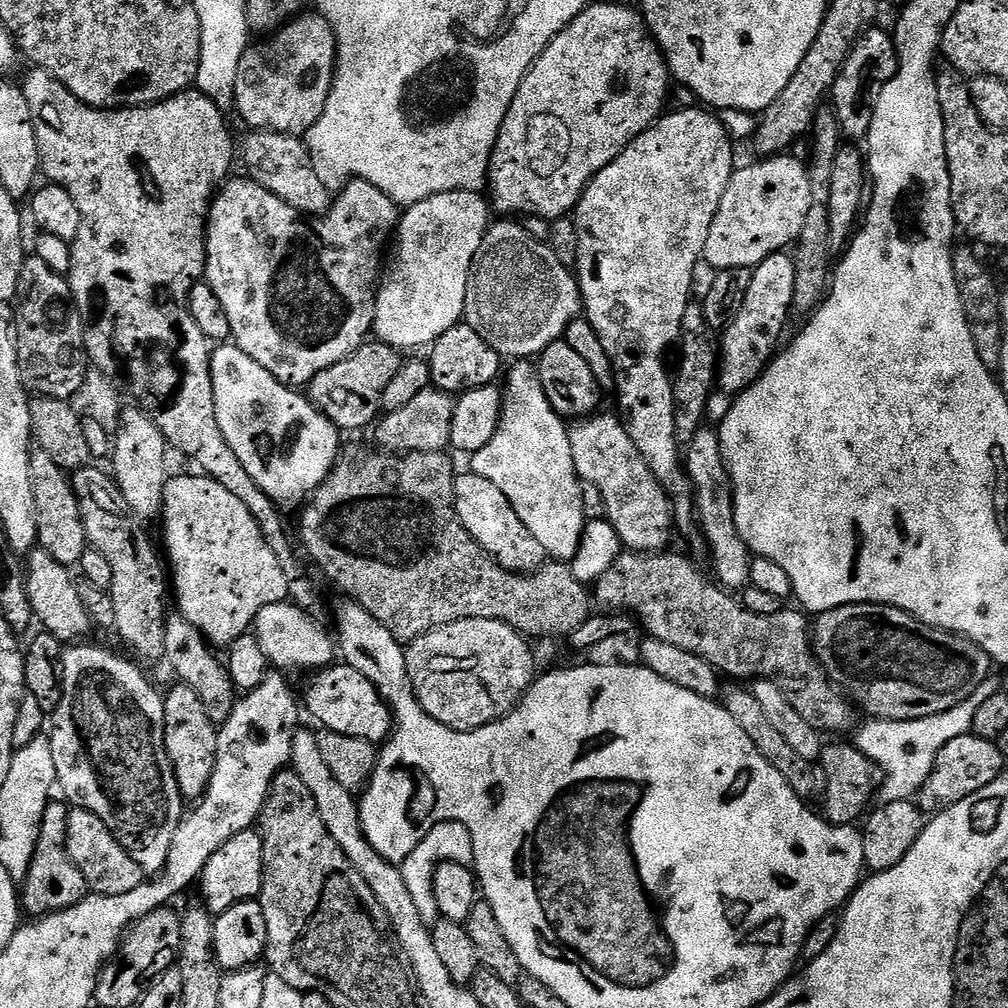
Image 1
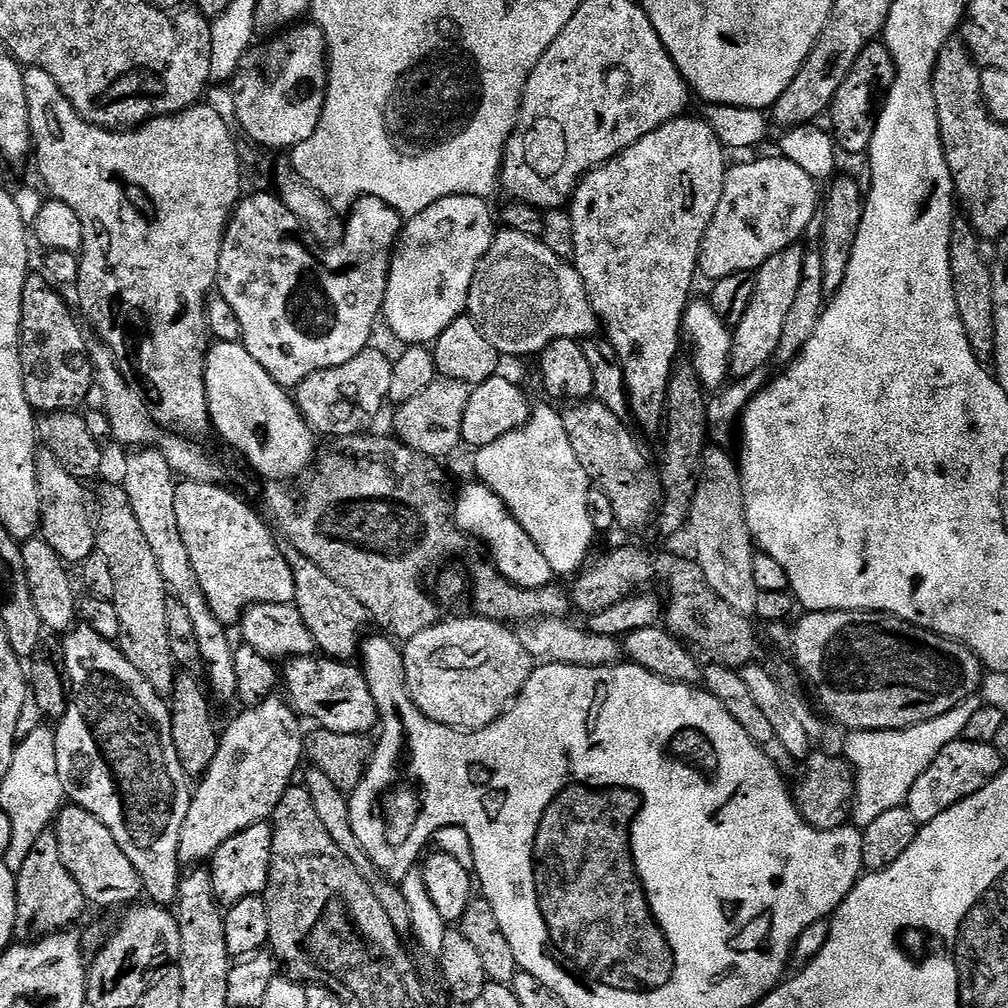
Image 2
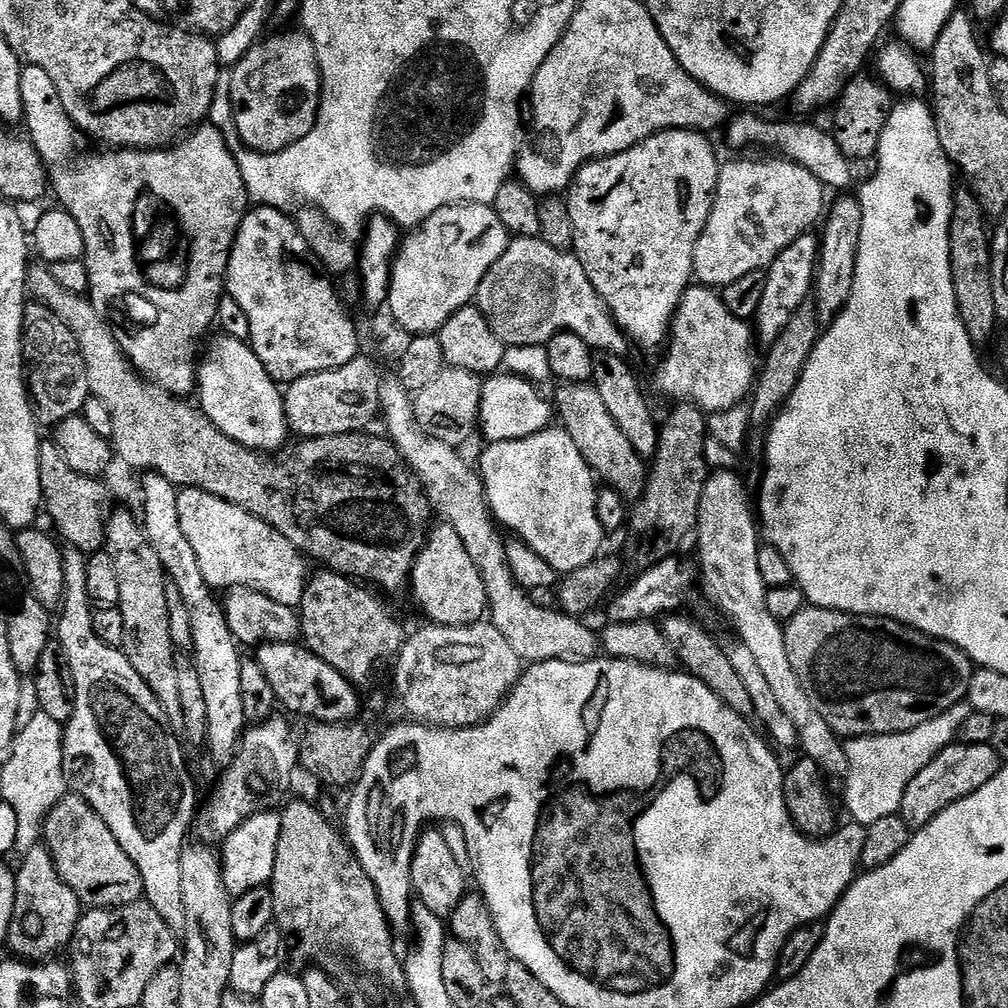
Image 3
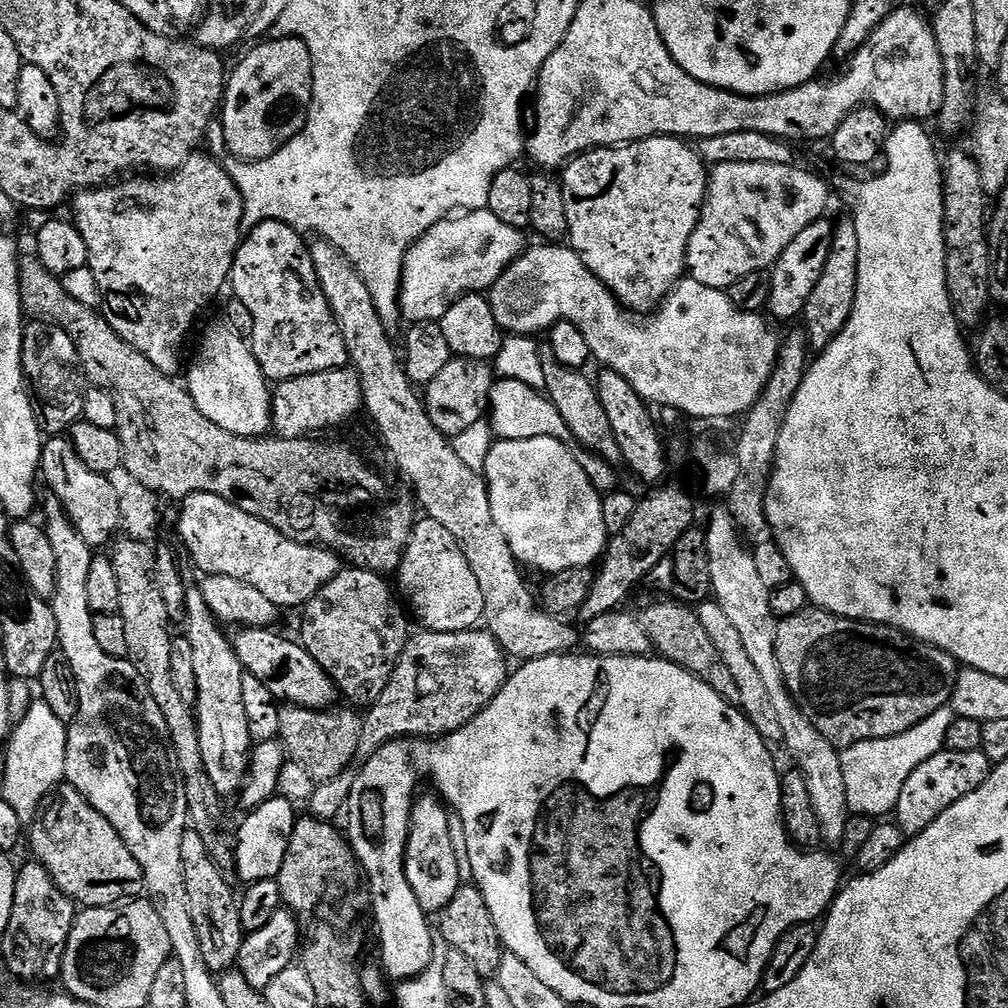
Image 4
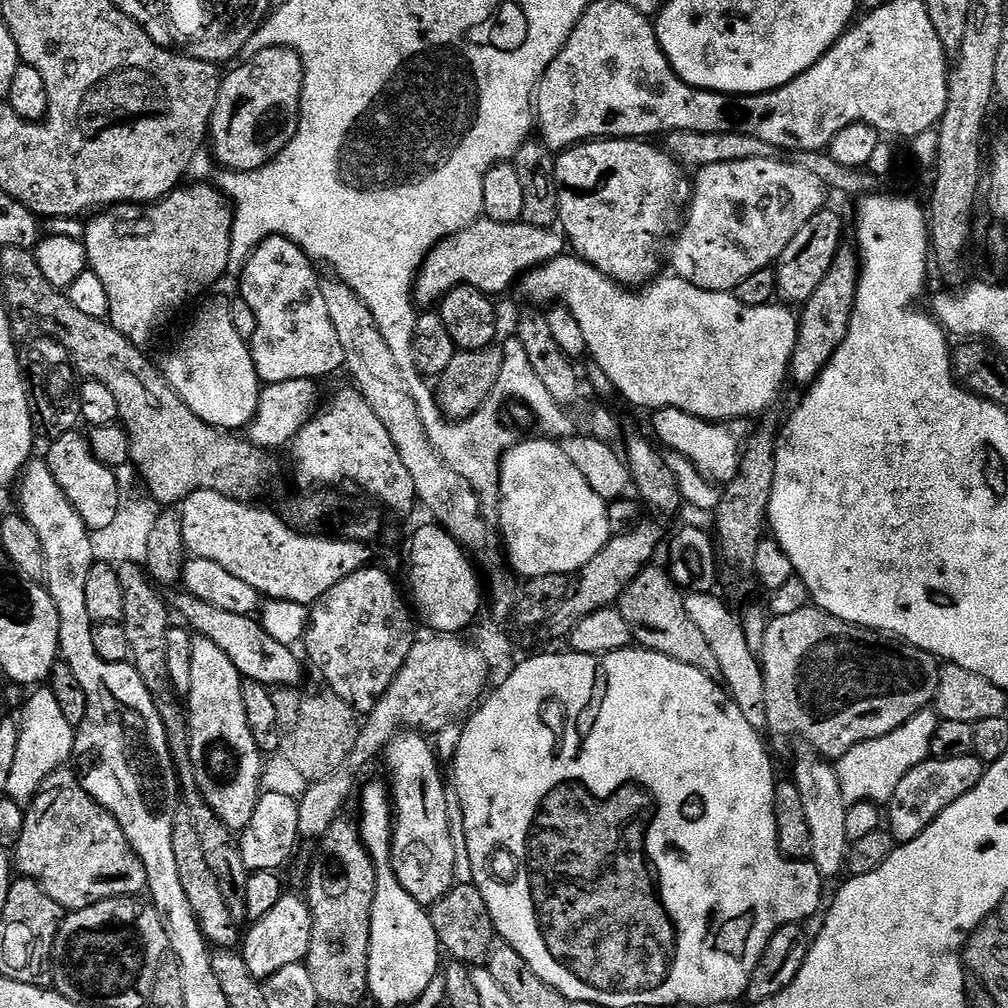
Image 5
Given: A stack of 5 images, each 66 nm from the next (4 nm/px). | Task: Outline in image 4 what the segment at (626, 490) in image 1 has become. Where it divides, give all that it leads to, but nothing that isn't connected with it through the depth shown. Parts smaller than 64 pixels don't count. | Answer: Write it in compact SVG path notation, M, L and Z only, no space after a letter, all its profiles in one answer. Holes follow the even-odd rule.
M547 346L541 347L540 361L544 379L543 391L558 408L558 413L562 414L563 421L572 431L572 440L578 442L577 445L581 449L588 449L609 463L619 465L621 459L618 442L610 430L610 418L606 418L606 410L602 410L602 402L596 393L595 383L591 379L587 380L581 369L562 366L562 362L554 358L552 349Z

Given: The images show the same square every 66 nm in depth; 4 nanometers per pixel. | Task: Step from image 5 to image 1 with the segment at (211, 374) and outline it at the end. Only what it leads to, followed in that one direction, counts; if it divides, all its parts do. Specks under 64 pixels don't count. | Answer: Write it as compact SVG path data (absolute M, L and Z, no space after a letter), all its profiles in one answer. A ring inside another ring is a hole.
M221 343L213 351L212 381L218 426L246 474L275 504L303 505L336 465L342 451L341 429L329 422L303 391L278 382L235 343Z

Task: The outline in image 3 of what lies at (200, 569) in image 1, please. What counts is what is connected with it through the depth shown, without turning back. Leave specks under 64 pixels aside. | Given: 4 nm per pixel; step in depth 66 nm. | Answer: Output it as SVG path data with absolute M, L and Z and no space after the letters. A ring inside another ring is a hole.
M197 488L179 489L178 518L182 534L186 534L194 554L198 554L202 578L213 590L256 588L266 598L282 602L282 606L299 609L308 585L309 561L265 520Z

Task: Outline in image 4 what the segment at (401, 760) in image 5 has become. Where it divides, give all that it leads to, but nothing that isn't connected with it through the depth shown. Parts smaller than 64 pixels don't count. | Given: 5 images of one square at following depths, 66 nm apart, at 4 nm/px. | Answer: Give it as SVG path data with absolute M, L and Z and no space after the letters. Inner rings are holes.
M435 795L424 796L412 805L412 823L404 841L404 883L412 892L417 909L438 914L458 894L462 886L458 861L454 858L454 842L450 842L449 809Z

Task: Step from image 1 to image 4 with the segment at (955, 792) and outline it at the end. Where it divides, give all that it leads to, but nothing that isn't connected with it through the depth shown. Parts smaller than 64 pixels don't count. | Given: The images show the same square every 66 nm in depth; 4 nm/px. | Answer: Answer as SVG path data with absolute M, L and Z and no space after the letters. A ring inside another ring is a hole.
M945 750L934 754L934 758L926 758L926 762L922 762L922 766L918 766L918 770L914 770L910 778L906 778L902 794L898 794L894 822L904 831L905 837L921 836L942 813L954 806L954 802L966 798L966 794L974 794L974 790L978 790L978 786L986 782L993 767L990 758L986 758L986 754L980 750Z

